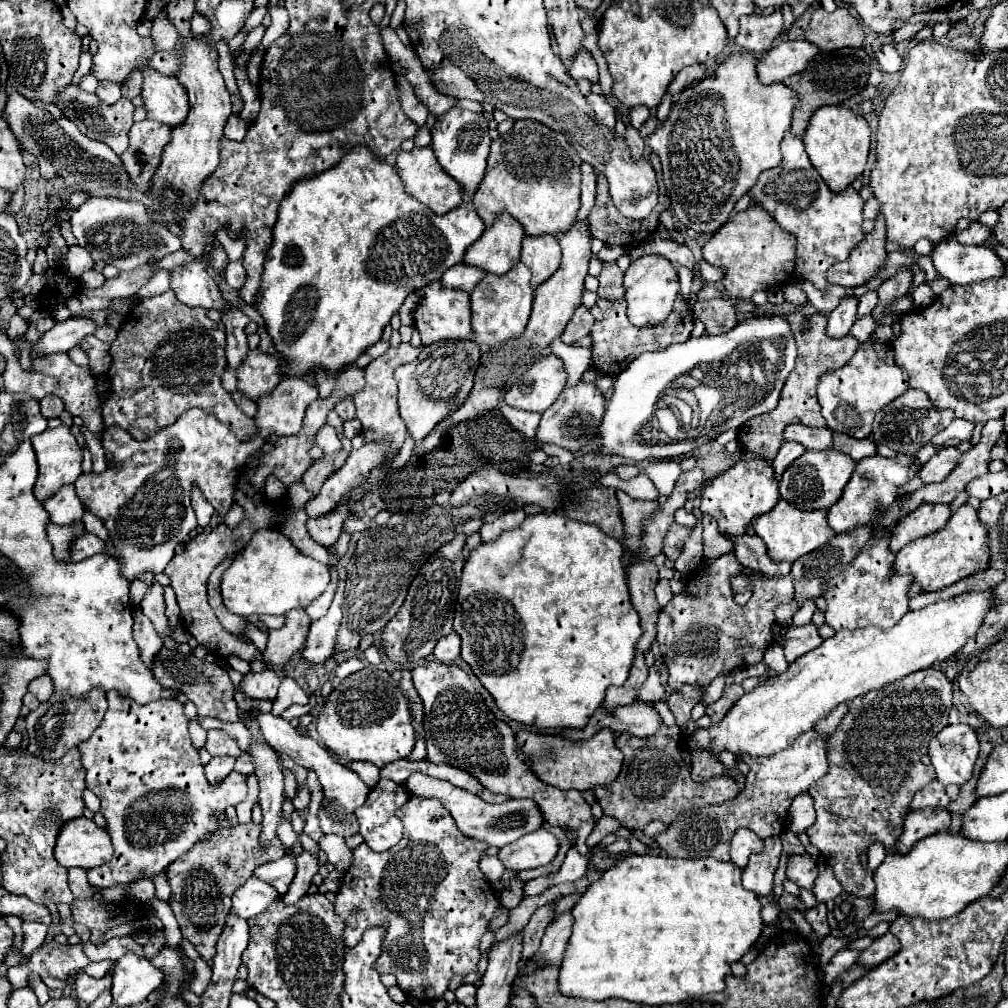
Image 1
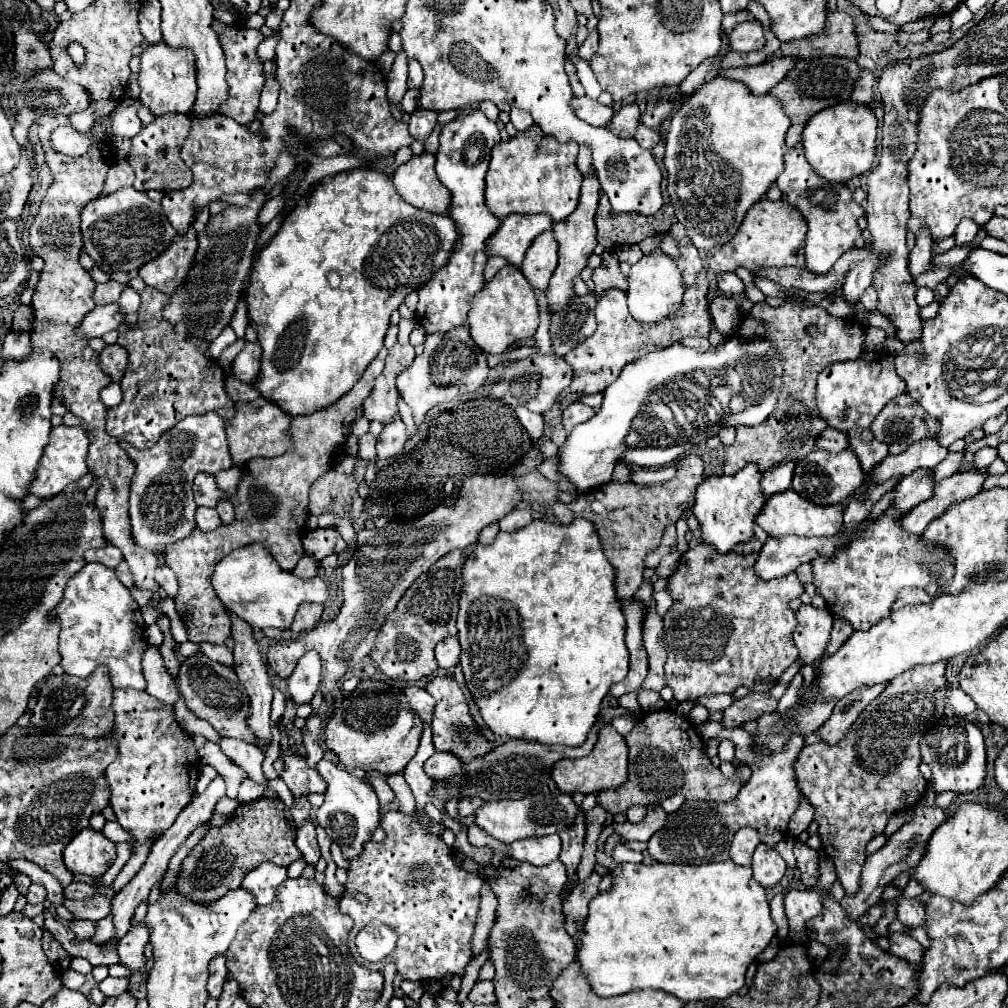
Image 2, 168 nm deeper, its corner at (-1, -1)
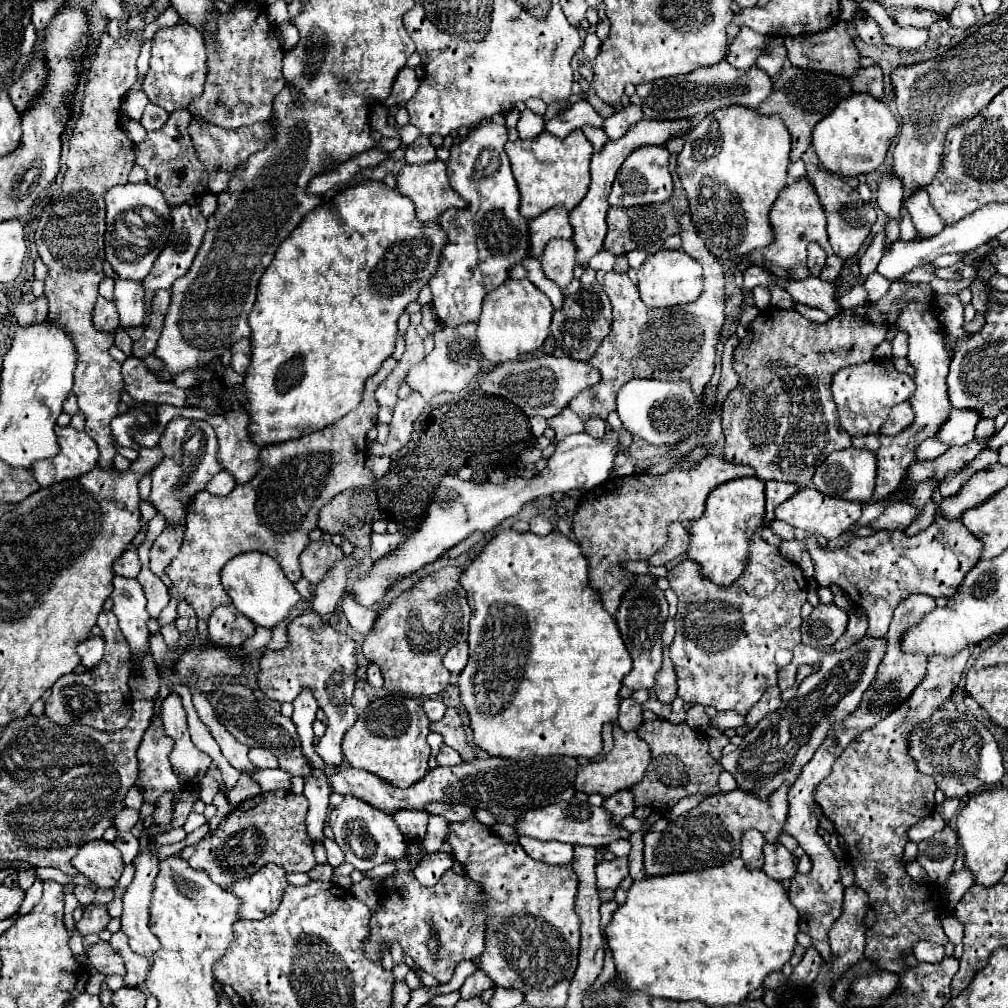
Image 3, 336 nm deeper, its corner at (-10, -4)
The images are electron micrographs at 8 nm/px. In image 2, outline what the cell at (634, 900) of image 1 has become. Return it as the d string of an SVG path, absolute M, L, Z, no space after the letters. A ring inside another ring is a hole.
M732 859L722 863L708 863L708 865L642 865L642 863L624 863L624 867L616 867L612 871L612 887L606 893L600 893L590 901L590 913L584 921L582 945L578 949L578 961L582 965L582 973L588 977L592 989L602 997L624 995L638 989L662 989L670 995L676 995L682 1001L704 1001L704 999L726 999L734 995L746 981L748 965L770 945L772 937L776 935L776 925L770 917L770 905L766 897L766 889L758 885L752 877L750 867L740 867Z

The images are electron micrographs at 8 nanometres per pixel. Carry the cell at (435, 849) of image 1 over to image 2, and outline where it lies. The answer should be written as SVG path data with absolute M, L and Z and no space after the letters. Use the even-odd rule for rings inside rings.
M388 811L382 817L382 829L386 833L384 841L380 841L380 843L368 841L362 857L356 857L354 861L350 861L346 893L340 899L340 911L354 919L354 927L348 937L348 947L354 955L356 963L364 965L364 967L372 967L372 965L368 965L368 961L364 961L358 955L354 937L358 935L358 931L364 925L368 925L372 921L382 921L384 925L390 925L398 935L398 943L396 943L392 955L386 957L386 963L396 963L398 973L404 979L422 981L422 979L442 979L448 973L464 975L464 967L468 965L470 955L472 955L470 939L472 939L474 921L476 921L476 913L478 913L478 905L480 905L478 891L482 887L482 879L458 869L458 865L452 857L452 849L448 845L444 845L444 841L440 837L424 831L422 825L418 823L416 813L404 815L400 811ZM356 893L364 893L368 897L368 901L366 903L356 901L354 899Z

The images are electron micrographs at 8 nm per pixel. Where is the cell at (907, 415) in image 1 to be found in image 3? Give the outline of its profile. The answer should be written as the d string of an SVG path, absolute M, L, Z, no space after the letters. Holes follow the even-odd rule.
M903 402L903 404L893 406L889 418L885 420L885 424L883 424L883 428L881 428L879 432L885 434L885 436L895 436L895 434L899 434L901 430L909 428L911 422L913 422L911 404L909 404L909 402Z

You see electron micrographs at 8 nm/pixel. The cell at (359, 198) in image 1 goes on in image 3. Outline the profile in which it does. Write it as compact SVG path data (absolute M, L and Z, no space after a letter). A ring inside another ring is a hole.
M367 180L363 184L357 184L353 188L341 190L333 196L333 204L321 204L315 210L311 210L301 224L281 242L281 246L275 252L275 258L271 266L263 272L259 288L257 288L257 302L249 314L249 326L253 330L251 344L253 344L253 360L249 364L249 370L243 380L243 388L247 392L247 404L245 410L251 416L251 436L259 446L267 446L273 442L285 442L289 438L301 438L305 434L311 434L315 430L321 430L335 420L343 418L347 412L355 410L361 402L363 386L369 376L373 376L383 360L393 354L395 340L397 340L397 318L403 314L403 310L417 300L421 288L431 280L431 276L439 268L439 256L443 250L443 244L447 242L447 234L439 228L437 222L419 222L415 214L415 206L409 198L401 196L397 190L385 186L383 182Z

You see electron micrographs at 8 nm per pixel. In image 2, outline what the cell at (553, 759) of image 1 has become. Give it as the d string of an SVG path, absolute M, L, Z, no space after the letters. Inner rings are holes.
M604 725L598 733L598 741L592 749L590 755L582 757L582 759L562 759L558 761L558 765L554 765L552 769L552 779L556 781L558 789L562 793L600 793L604 789L614 789L622 783L628 781L628 745L624 741L624 737L612 727L612 725Z

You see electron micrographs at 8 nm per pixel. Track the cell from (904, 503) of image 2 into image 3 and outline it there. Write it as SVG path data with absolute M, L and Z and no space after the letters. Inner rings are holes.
M895 500L871 524L871 528L875 528L875 530L883 530L883 528L887 528L887 530L905 530L917 518L917 514L919 514L919 510L911 502L907 502L907 500Z

